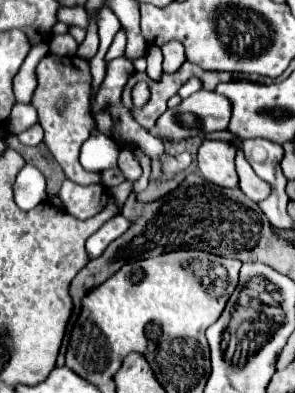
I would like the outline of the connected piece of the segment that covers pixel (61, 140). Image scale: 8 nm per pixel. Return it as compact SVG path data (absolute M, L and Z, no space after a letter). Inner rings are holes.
M48 54L36 68L38 88L32 96L32 106L38 110L40 126L44 128L44 144L60 164L64 174L76 184L98 184L100 174L86 172L80 162L80 146L90 138L96 126L90 126L90 112L86 112L86 102L90 100L90 68L88 62L76 62L76 58L62 58Z

